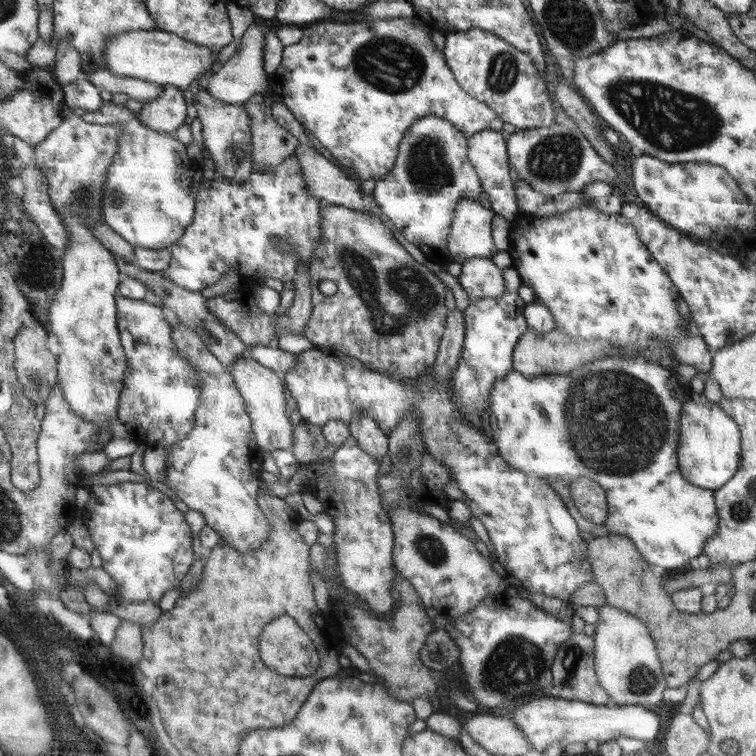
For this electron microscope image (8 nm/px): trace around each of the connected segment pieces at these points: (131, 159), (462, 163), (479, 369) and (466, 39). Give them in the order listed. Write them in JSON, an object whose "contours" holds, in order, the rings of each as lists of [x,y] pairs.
{"contours":[[[[104,102],[98,111],[81,117],[90,124],[114,124],[122,136],[122,156],[110,172],[110,184],[103,188],[103,221],[134,247],[160,250],[176,243],[197,214],[197,200],[189,187],[189,170],[197,163],[188,157],[187,146],[170,135],[148,129],[126,104]]],[[[428,115],[416,119],[406,130],[392,170],[377,179],[372,196],[398,232],[436,264],[452,262],[449,239],[454,212],[462,199],[478,201],[484,190],[471,160],[466,160],[466,136],[451,120]]],[[[514,267],[504,270],[507,290],[501,298],[481,298],[470,302],[464,310],[465,339],[461,357],[450,379],[455,405],[463,412],[469,425],[481,428],[482,414],[490,404],[493,384],[513,371],[513,352],[516,342],[528,330],[524,310],[527,303],[521,299],[520,286],[524,282]]],[[[473,28],[466,32],[454,30],[445,35],[443,53],[453,76],[465,92],[493,109],[503,121],[516,127],[516,130],[553,126],[557,110],[554,110],[554,106],[550,102],[550,94],[546,90],[546,80],[538,74],[538,68],[534,66],[533,58],[522,49],[510,44],[509,41],[502,40],[502,37],[496,36],[494,33],[486,32],[481,28]]]]}

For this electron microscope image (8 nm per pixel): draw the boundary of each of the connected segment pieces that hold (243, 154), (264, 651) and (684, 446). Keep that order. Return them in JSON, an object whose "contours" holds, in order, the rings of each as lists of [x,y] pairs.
{"contours":[[[[206,88],[194,95],[191,103],[202,123],[203,152],[209,154],[215,172],[236,184],[245,182],[253,172],[253,124],[244,105],[224,104],[214,99]]],[[[278,616],[265,624],[260,634],[259,647],[260,657],[271,670],[281,675],[290,677],[307,677],[321,667],[322,660],[319,658],[312,639],[298,626],[292,616]]],[[[691,391],[690,400],[682,404],[677,445],[677,463],[684,480],[700,488],[716,492],[741,466],[740,425],[719,403],[708,401],[702,393]]]]}

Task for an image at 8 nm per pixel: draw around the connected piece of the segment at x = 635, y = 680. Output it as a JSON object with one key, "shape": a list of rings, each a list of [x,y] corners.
{"shape":[[[605,604],[599,609],[599,620],[595,625],[595,668],[598,684],[611,696],[612,704],[640,705],[658,704],[662,690],[666,688],[662,674],[662,660],[657,644],[645,622],[636,615],[613,605]]]}

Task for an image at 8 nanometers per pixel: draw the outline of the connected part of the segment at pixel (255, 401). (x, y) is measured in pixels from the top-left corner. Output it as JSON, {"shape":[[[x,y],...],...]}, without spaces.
{"shape":[[[246,353],[227,368],[234,376],[237,388],[245,399],[260,451],[292,450],[292,428],[294,426],[286,416],[286,394],[284,394],[284,386],[282,386],[284,374],[276,374],[273,369],[258,364],[258,361],[253,358],[246,357]]]}

